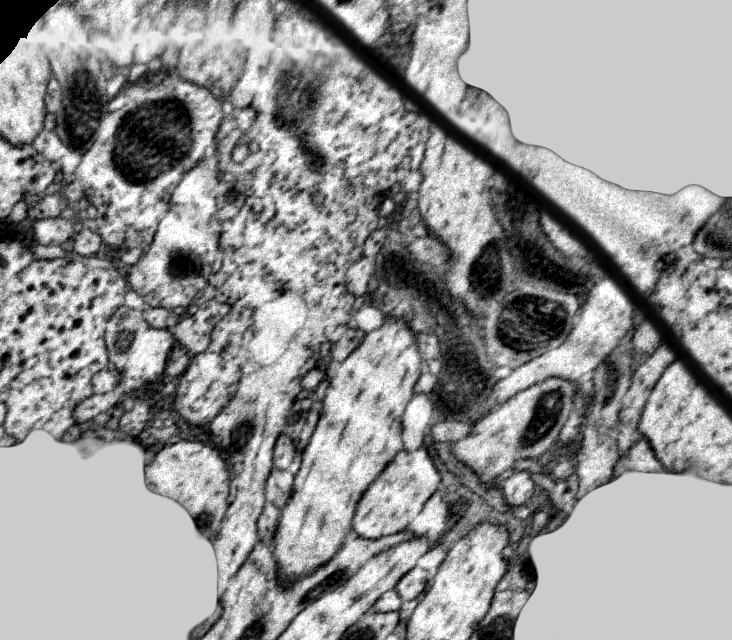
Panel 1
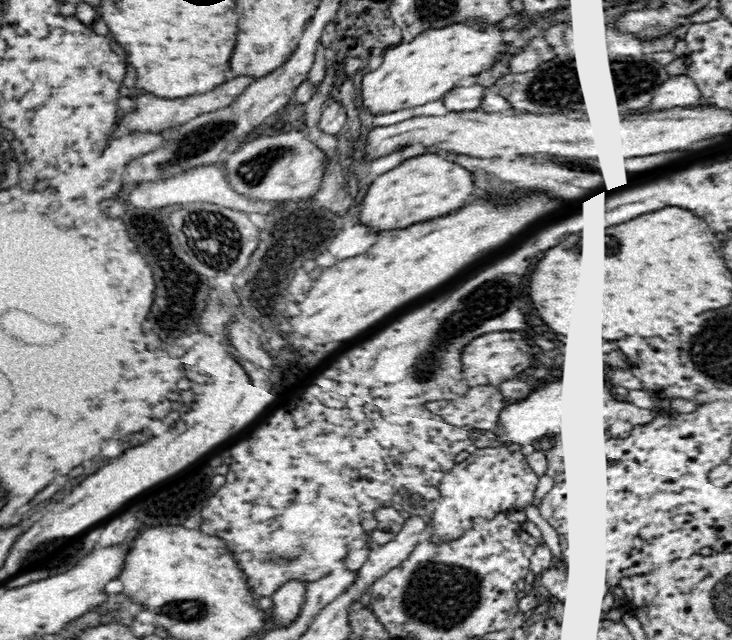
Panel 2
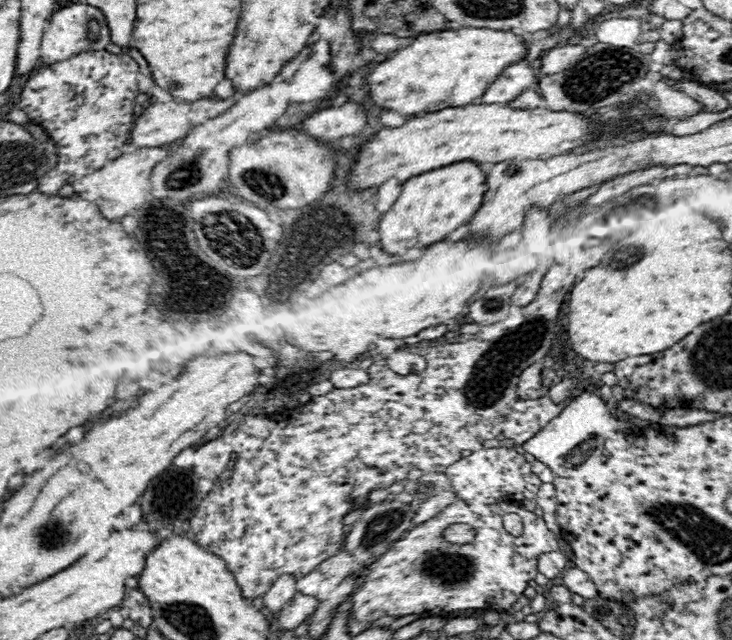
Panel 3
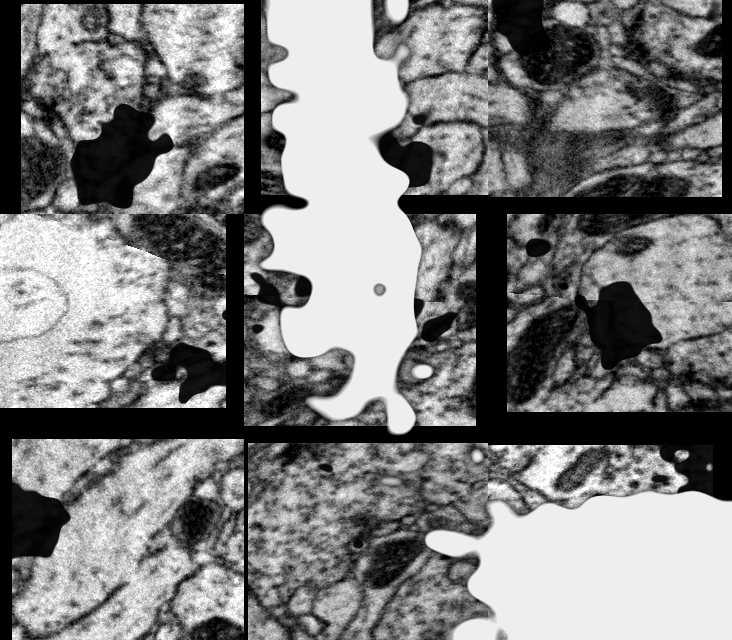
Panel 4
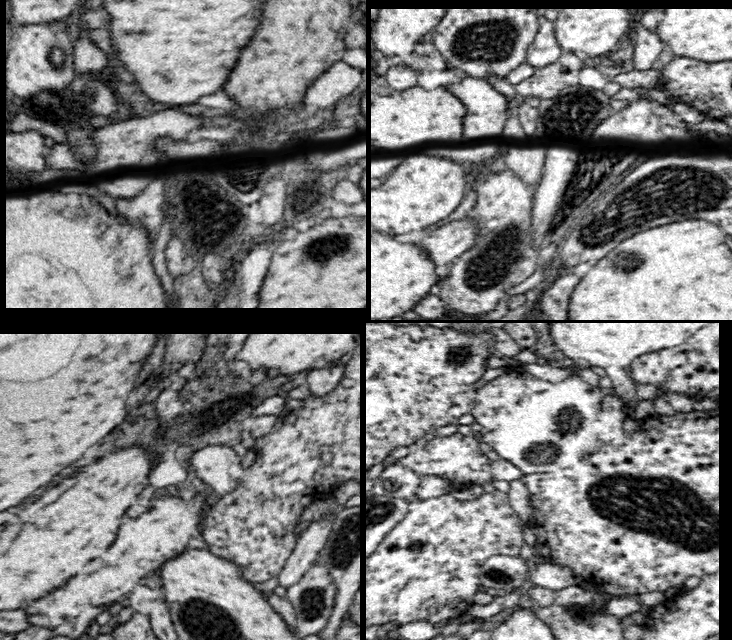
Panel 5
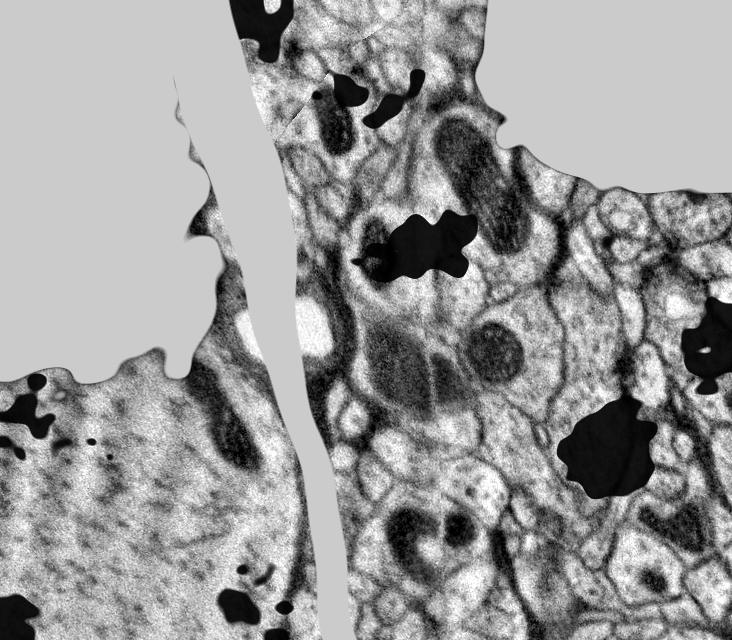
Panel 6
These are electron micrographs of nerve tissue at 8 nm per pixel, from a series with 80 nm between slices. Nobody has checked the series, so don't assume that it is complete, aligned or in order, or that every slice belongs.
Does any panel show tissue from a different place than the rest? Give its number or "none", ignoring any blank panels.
6

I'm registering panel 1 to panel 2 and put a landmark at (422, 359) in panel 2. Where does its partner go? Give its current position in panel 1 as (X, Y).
(262, 341)

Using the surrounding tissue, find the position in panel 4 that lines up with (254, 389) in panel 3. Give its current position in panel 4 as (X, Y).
(266, 402)

